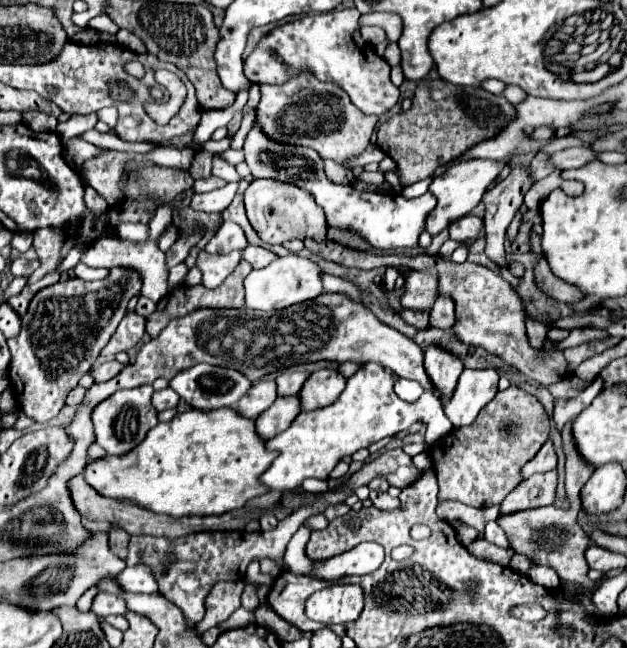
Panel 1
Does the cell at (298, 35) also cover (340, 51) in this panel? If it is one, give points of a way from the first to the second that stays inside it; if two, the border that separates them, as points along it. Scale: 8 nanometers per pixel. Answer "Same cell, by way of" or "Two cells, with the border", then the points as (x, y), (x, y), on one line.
Same cell, by way of (334, 53)

